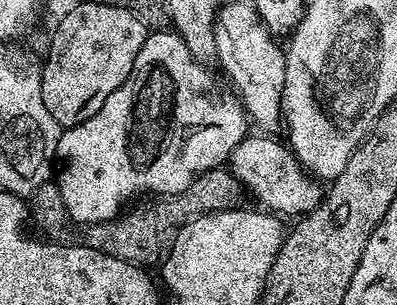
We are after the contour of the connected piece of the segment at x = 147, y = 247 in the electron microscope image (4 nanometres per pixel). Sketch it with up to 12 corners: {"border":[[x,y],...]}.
{"border":[[225,168],[186,192],[135,204],[96,231],[92,251],[146,263],[183,223],[235,208],[239,186]]}

